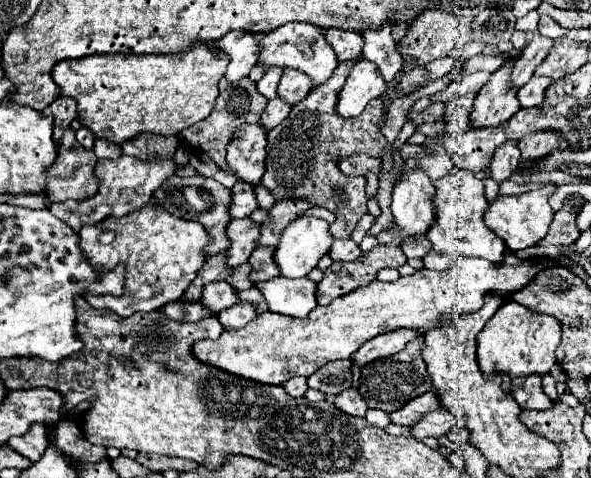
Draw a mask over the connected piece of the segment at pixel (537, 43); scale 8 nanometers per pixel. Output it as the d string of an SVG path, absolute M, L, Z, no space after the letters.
M533 32L531 44L521 52L521 56L517 58L517 64L513 68L513 84L517 84L517 88L521 88L523 84L529 82L535 68L547 58L551 46L553 46L551 38L541 36L539 32Z

